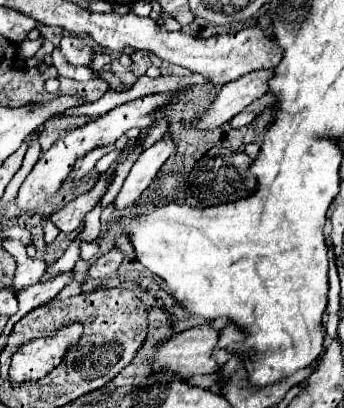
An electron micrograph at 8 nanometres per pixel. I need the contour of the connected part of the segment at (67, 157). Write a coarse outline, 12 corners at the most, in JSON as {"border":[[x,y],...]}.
{"border":[[169,94],[117,106],[69,130],[41,154],[17,206],[33,212],[57,194],[85,154],[145,128]]}

